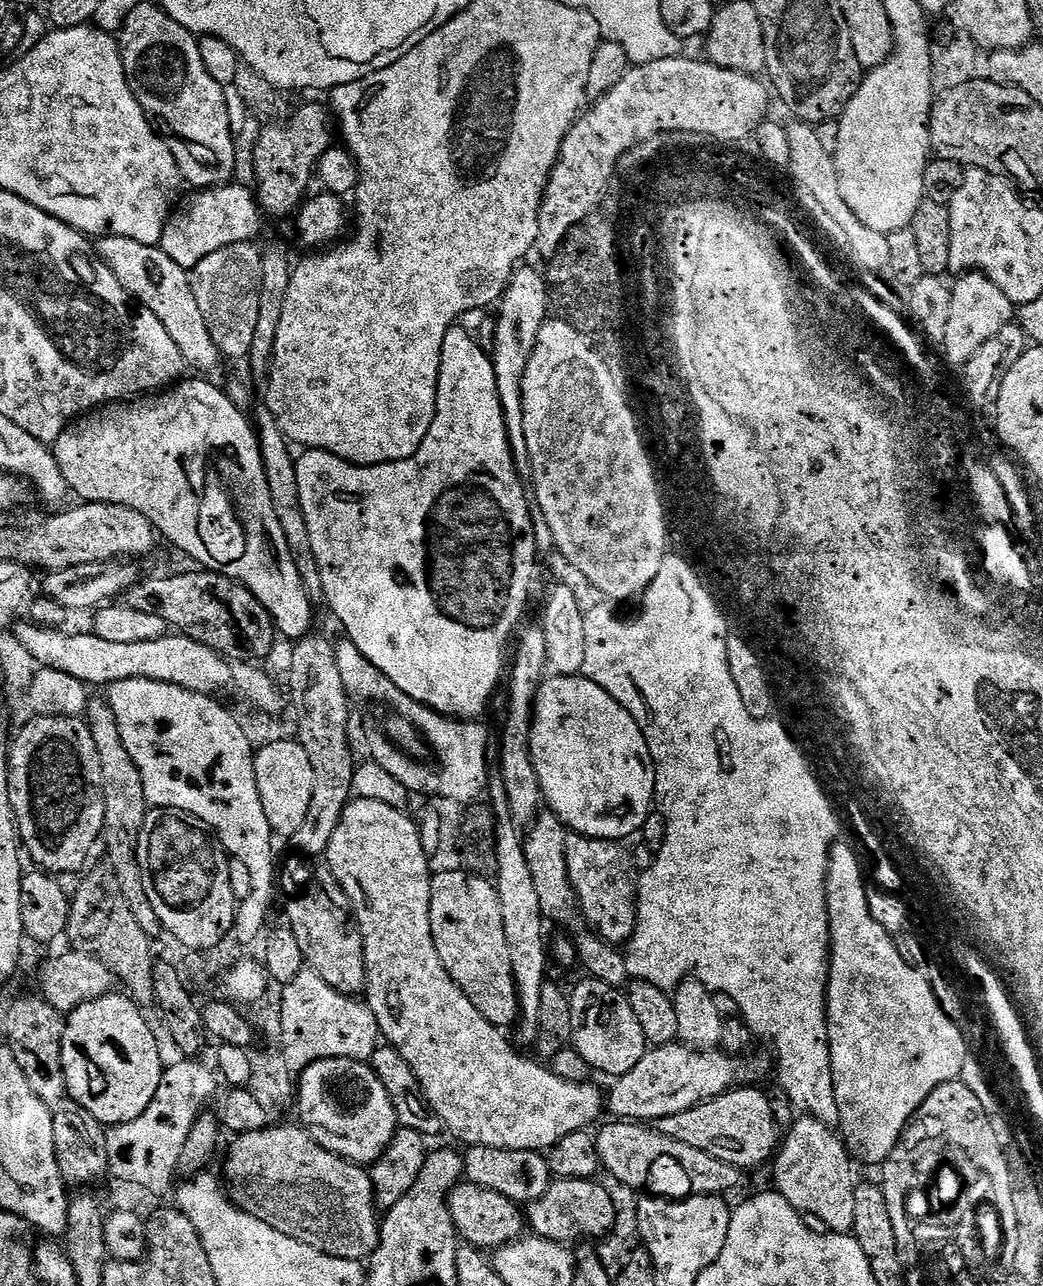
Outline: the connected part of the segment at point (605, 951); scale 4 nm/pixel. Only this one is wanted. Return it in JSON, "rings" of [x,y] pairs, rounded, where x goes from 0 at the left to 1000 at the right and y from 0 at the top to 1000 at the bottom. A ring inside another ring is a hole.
{"rings":[[[528,631],[519,632],[507,643],[505,652],[501,652],[501,659],[508,678],[512,694],[516,697],[519,713],[537,720],[555,735],[555,743],[565,760],[576,762],[588,768],[594,768],[603,763],[603,749],[589,737],[583,738],[576,727],[564,724],[564,717],[558,710],[554,695],[545,684],[545,673],[542,670],[544,659],[544,645]],[[563,723],[564,725],[561,725]]]}

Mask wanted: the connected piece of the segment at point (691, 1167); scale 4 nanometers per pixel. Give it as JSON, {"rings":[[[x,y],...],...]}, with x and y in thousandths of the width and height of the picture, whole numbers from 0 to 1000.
{"rings":[[[608,872],[587,873],[591,874],[581,875],[570,883],[571,897],[578,909],[582,909],[593,918],[606,925],[613,925],[620,921],[625,907],[631,900],[635,900],[644,900],[652,905],[666,929],[697,929],[700,928],[698,926],[709,922],[713,914],[709,908],[677,898],[667,892],[644,886],[641,883],[637,883],[622,876]]]}

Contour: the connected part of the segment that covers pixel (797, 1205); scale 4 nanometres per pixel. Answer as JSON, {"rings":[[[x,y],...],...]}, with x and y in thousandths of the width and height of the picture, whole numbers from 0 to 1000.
{"rings":[[[772,868],[773,869],[767,870],[757,879],[757,880],[755,882],[753,886],[751,884],[751,886],[749,887],[747,894],[745,895],[745,897],[743,898],[743,900],[740,904],[740,907],[742,907],[740,910],[740,918],[743,921],[741,923],[743,924],[743,926],[751,931],[752,933],[757,935],[759,939],[763,940],[763,942],[766,942],[768,943],[774,944],[774,945],[780,945],[784,947],[786,947],[795,955],[793,955],[795,957],[798,957],[802,960],[811,960],[814,959],[818,954],[820,950],[820,927],[819,925],[822,923],[823,919],[822,917],[819,918],[815,914],[815,908],[817,905],[819,906],[816,897],[812,893],[812,890],[809,889],[808,886],[799,879],[799,880],[794,877],[796,876],[791,872],[788,872],[780,868]]]}

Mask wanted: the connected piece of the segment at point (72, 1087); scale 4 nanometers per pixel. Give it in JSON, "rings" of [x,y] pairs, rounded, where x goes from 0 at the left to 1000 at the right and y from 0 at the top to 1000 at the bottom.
{"rings":[[[106,771],[79,780],[62,791],[56,809],[58,812],[58,831],[64,853],[74,858],[96,876],[110,877],[132,869],[147,856],[156,837],[157,826],[153,824],[151,810],[138,792],[135,783],[124,774]]]}

